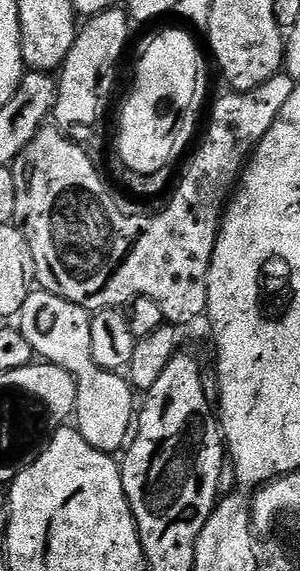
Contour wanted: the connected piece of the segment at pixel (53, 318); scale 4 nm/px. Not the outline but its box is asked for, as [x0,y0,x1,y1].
[16,289,136,453]

